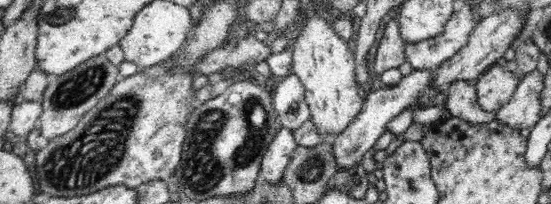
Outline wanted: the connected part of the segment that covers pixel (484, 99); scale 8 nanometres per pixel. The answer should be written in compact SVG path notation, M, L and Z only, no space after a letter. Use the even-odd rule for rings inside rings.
M499 62L474 81L477 102L486 112L495 112L506 105L514 95L521 80L518 72L511 72Z

